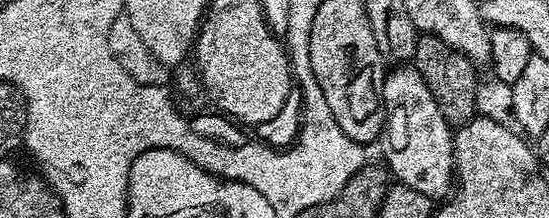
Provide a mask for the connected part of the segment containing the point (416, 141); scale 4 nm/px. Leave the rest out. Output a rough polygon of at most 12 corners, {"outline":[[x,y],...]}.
{"outline":[[415,65],[384,77],[378,148],[397,184],[449,198],[453,128]]}

